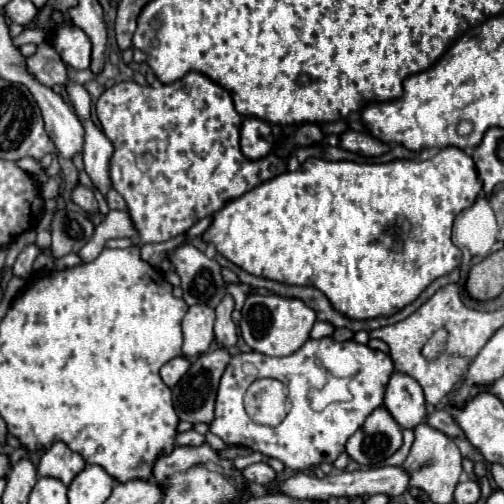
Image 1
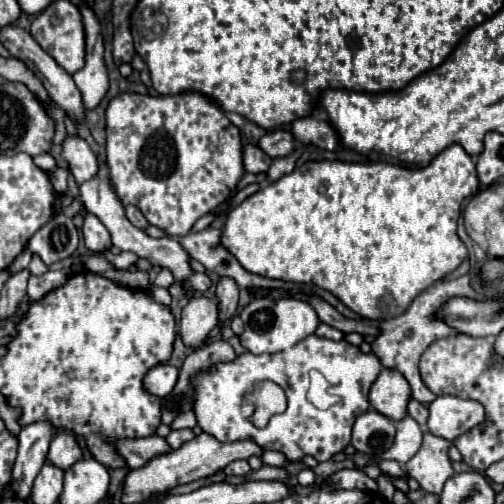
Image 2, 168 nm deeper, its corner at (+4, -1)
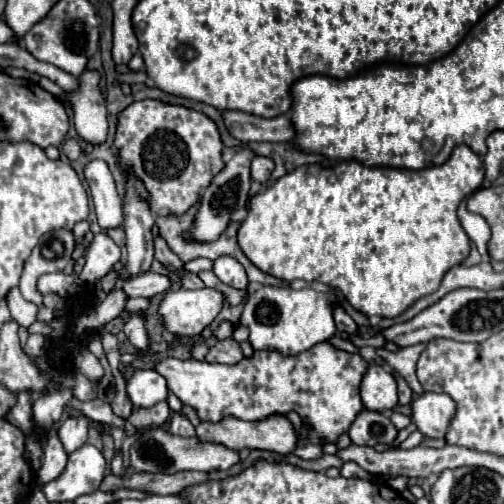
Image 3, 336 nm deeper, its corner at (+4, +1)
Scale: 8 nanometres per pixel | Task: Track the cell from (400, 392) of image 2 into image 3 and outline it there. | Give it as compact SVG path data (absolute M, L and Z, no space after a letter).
M370 364L360 384L360 396L368 410L386 412L398 406L398 384L392 372L380 364Z

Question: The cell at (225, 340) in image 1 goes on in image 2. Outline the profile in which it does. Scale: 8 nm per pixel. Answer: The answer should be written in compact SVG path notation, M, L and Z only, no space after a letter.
M220 276L218 286L216 286L216 298L218 298L218 308L220 308L220 322L228 322L236 314L238 294L240 294L240 288L238 288L236 280Z

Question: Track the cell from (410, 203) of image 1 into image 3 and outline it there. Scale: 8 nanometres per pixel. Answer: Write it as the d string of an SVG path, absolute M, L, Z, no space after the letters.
M460 144L452 150L450 158L440 164L440 166L430 166L430 168L422 168L418 172L412 170L396 170L396 168L368 168L356 160L346 160L340 164L332 164L332 166L320 166L320 164L306 164L300 166L288 174L284 174L282 178L278 178L270 188L266 188L264 192L256 194L250 200L250 210L246 220L240 224L238 228L238 246L242 248L242 252L246 254L246 258L260 268L262 272L276 276L280 280L292 282L292 280L318 280L334 290L340 290L346 300L362 314L366 316L382 316L382 318L396 318L398 314L402 314L408 306L412 306L418 298L436 292L436 288L442 282L442 276L456 264L462 264L470 252L470 240L466 236L466 232L462 230L458 218L456 218L456 210L458 204L472 192L476 192L482 186L484 180L484 164L480 162L480 158L466 146Z

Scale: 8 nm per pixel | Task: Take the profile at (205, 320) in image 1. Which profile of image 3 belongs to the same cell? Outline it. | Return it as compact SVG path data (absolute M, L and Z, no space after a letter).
M212 288L168 290L160 304L160 314L172 334L200 336L222 308L222 294Z

